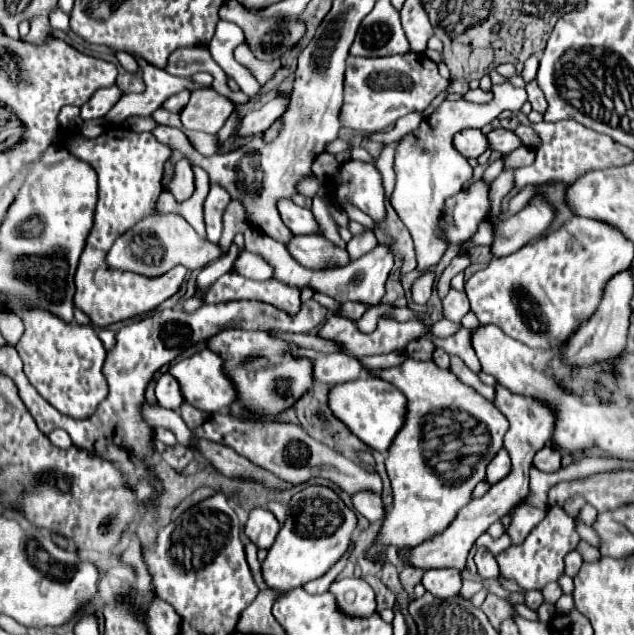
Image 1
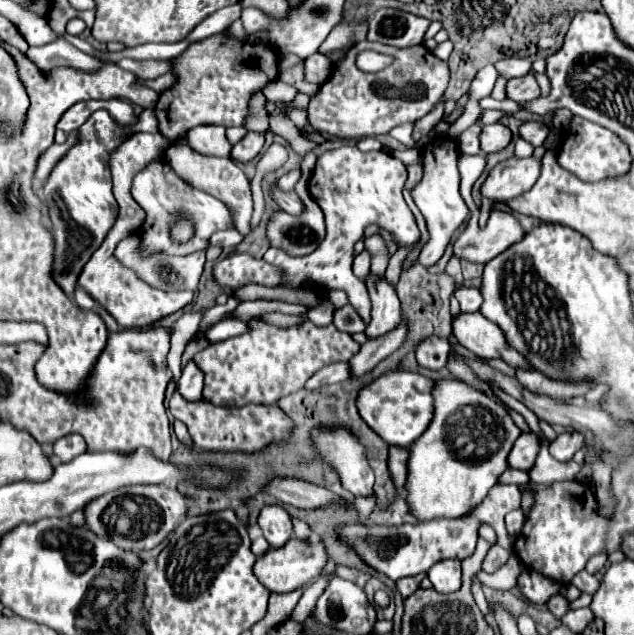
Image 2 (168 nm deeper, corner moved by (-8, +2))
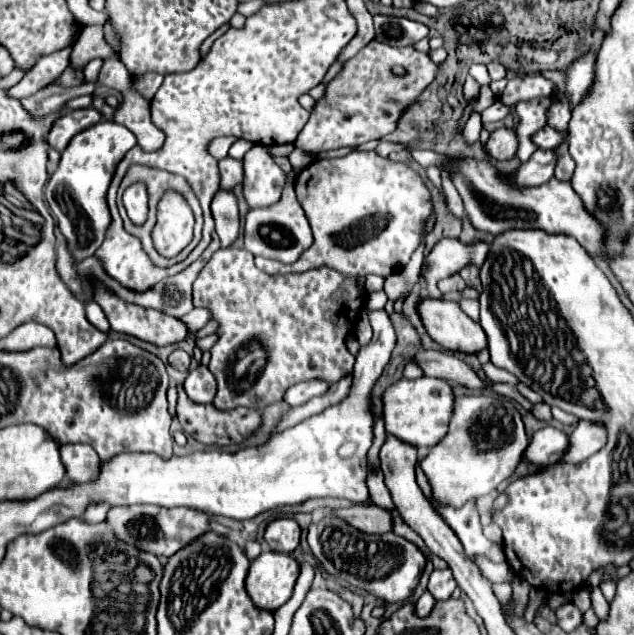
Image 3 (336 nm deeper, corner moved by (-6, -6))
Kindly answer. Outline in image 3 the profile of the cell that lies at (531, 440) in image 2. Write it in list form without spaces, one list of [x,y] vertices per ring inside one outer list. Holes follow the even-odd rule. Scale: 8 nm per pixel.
[[[544,427],[534,433],[522,459],[544,467],[544,465],[556,463],[562,457],[562,453],[566,451],[566,445],[568,445],[568,435],[564,435],[562,431],[558,431],[554,427]]]

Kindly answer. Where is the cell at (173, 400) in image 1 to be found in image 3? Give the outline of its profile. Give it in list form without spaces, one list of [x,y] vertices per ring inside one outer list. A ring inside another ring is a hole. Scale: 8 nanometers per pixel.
[[[198,365],[188,373],[184,381],[184,389],[194,403],[210,403],[214,399],[214,389],[216,389],[214,375],[208,371],[208,367]]]

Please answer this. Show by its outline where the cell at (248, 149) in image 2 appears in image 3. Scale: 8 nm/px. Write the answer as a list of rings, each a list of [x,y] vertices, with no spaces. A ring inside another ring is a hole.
[[[224,157],[218,161],[220,167],[220,189],[232,189],[234,185],[242,183],[244,179],[244,167],[242,167],[242,159],[234,159],[234,157]]]

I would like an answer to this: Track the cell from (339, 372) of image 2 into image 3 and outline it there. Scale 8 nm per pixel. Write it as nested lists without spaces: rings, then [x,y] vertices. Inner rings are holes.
[[[318,379],[298,383],[298,385],[294,385],[294,387],[290,387],[290,389],[286,391],[286,403],[288,403],[290,407],[304,405],[304,403],[310,401],[312,397],[318,397],[318,395],[326,393],[328,387],[330,387],[328,381],[318,381]]]

